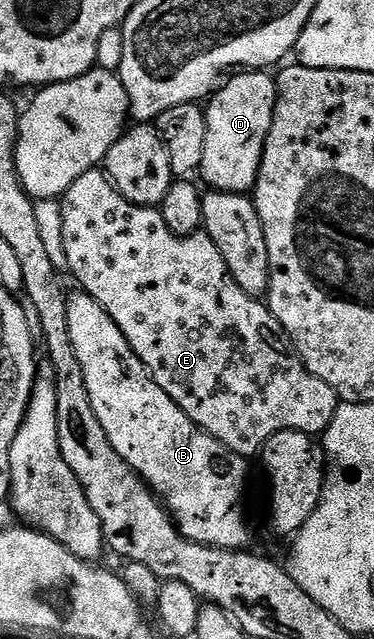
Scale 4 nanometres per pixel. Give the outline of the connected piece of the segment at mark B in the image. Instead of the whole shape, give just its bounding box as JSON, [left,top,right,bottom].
[68,292,252,550]

